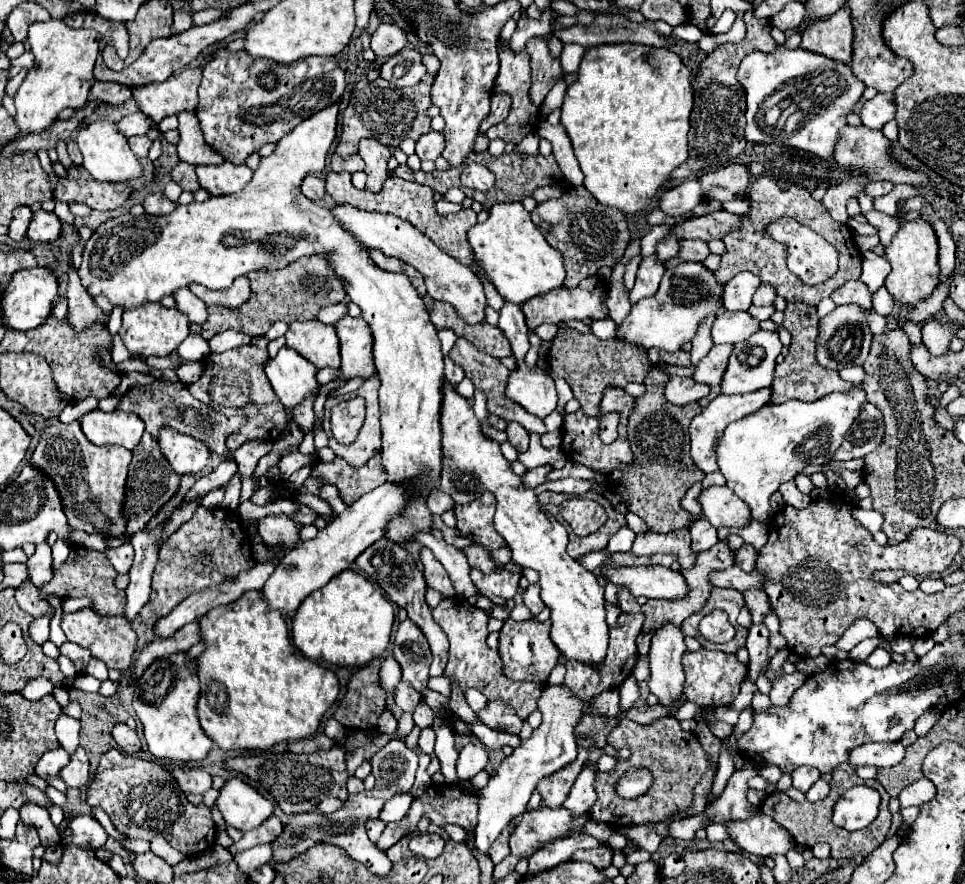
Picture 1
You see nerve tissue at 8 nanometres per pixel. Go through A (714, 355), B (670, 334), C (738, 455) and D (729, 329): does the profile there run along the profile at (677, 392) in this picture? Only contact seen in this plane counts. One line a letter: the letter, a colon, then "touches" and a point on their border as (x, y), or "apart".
A: touches (699, 381)
B: apart
C: apart
D: apart

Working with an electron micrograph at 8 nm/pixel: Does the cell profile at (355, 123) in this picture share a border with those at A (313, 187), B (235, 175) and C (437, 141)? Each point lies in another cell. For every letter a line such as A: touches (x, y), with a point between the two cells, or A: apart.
A: apart
B: apart
C: touches (422, 134)

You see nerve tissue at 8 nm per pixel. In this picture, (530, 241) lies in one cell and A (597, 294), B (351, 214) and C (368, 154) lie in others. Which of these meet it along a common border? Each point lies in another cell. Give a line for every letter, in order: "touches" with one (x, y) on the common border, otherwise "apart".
A: touches (542, 294)
B: touches (475, 271)
C: apart

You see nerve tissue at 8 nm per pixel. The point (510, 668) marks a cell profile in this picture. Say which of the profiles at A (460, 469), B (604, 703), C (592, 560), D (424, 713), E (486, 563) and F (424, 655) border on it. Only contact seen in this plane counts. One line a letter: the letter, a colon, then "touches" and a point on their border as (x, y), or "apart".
A: touches (551, 639)
B: apart
C: apart
D: apart
E: apart
F: apart

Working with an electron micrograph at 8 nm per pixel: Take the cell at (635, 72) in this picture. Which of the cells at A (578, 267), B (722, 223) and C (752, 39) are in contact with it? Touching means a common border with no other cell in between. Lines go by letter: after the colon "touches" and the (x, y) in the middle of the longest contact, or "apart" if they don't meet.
A: touches (603, 203)
B: apart
C: touches (688, 128)

